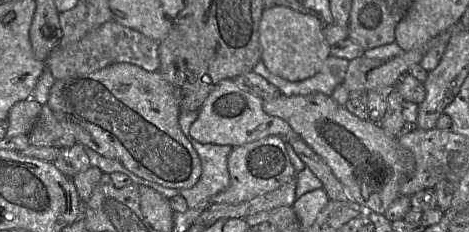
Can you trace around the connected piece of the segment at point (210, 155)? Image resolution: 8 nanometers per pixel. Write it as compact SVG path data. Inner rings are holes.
M199 111L181 112L179 125L184 135L196 150L202 167L198 182L189 189L179 193L186 200L189 209L205 210L211 205L211 199L224 191L230 184L228 156L233 147L229 145L203 144L190 134L190 126L199 116Z

